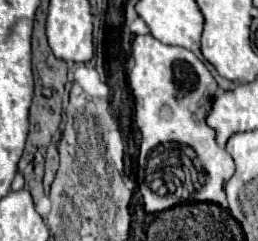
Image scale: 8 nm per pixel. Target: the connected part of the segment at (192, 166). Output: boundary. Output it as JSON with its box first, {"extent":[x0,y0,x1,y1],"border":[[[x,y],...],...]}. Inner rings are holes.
{"extent":[129,35,235,213],"border":[[[153,35],[135,37],[131,49],[135,65],[129,73],[129,85],[135,101],[134,120],[141,129],[137,185],[145,213],[193,201],[225,205],[223,187],[235,173],[235,163],[217,145],[215,131],[205,125],[203,115],[217,91],[211,73],[189,49],[165,45]]]}

